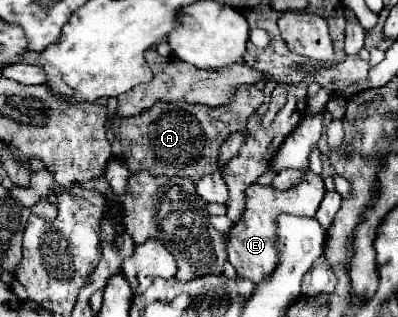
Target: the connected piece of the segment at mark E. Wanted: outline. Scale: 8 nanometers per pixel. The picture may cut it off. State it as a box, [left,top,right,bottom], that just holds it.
[228,172,324,284]

